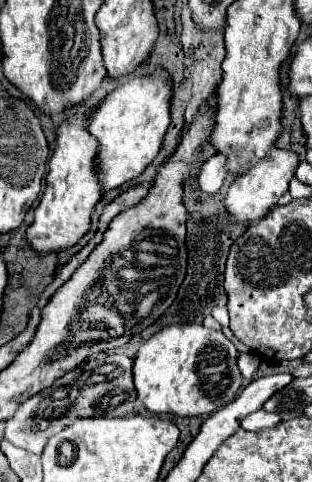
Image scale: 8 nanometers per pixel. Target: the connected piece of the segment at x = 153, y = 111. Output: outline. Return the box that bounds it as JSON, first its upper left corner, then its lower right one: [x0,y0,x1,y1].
[88,69,172,191]

